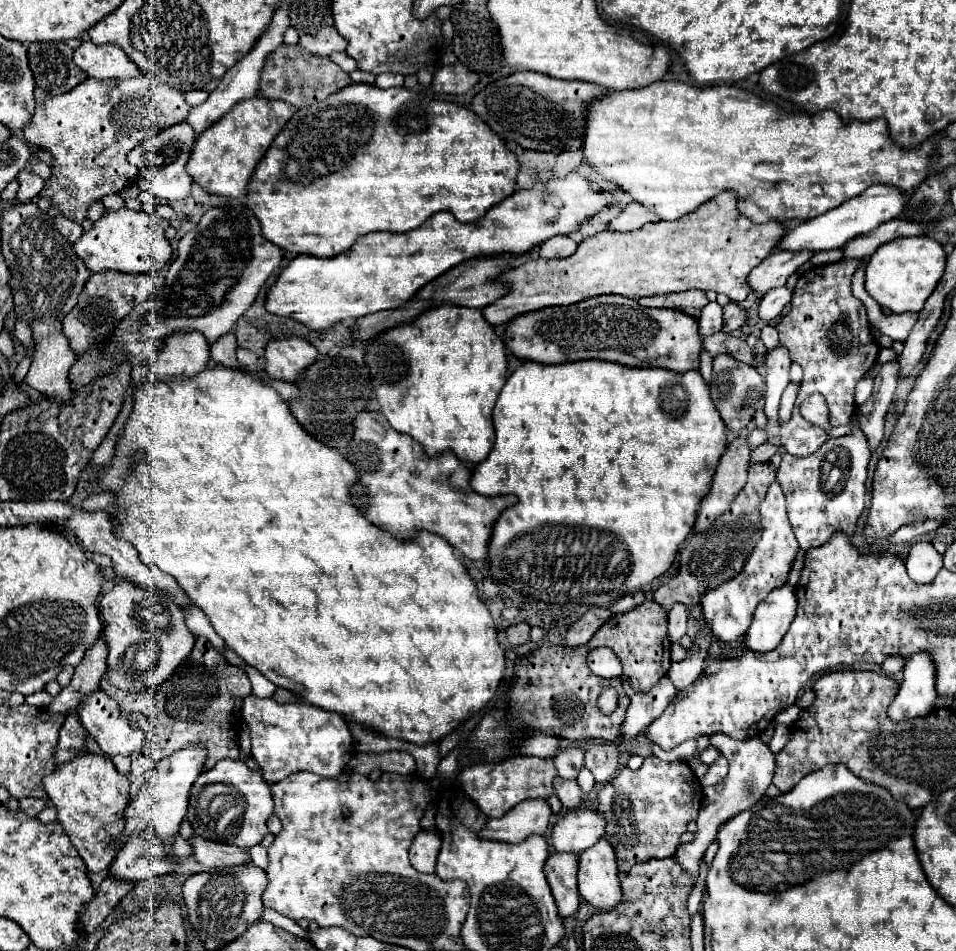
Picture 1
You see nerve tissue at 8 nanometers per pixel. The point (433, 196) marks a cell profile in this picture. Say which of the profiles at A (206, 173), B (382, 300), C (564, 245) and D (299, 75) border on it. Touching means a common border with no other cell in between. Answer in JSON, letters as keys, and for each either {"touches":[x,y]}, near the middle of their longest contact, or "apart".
{"A":{"touches":[265,153]},"B":{"touches":[408,230]},"C":"apart","D":{"touches":[324,98]}}

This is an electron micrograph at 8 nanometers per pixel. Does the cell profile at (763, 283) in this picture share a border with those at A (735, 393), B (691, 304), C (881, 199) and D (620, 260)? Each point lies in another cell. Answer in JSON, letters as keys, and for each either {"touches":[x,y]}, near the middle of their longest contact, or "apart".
{"A":"apart","B":"apart","C":{"touches":[796,249]},"D":{"touches":[754,267]}}

